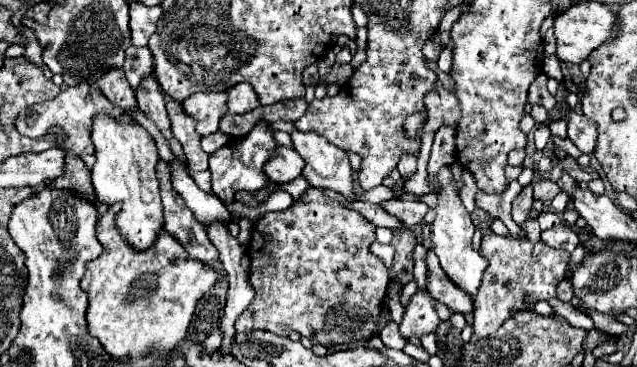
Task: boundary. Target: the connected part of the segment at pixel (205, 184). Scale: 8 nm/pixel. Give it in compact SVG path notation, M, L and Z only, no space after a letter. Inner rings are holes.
M187 166L187 172L189 172L189 175L195 180L195 183L201 190L205 192L212 192L211 189L211 173L210 170L206 170L204 172L193 172L188 166Z

